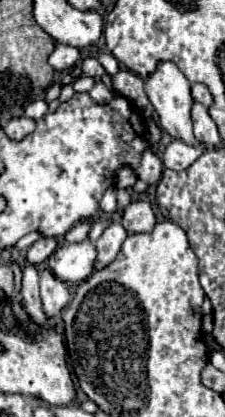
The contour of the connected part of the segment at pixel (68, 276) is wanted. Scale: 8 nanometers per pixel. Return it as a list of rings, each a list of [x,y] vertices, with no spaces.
[[[66,243],[54,251],[54,255],[46,261],[46,267],[64,283],[82,283],[90,277],[94,269],[96,249],[94,243]]]

